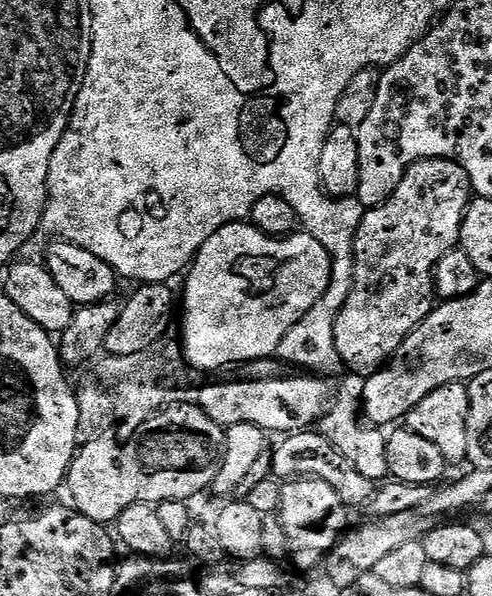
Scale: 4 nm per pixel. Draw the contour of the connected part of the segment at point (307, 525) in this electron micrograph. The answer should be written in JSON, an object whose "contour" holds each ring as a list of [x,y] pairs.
{"contour":[[[296,478],[284,481],[279,491],[277,515],[280,524],[284,526],[284,530],[288,534],[289,562],[292,562],[299,570],[311,570],[318,562],[320,565],[331,553],[344,531],[348,529],[347,514],[349,514],[348,506],[343,503],[341,496],[337,496],[337,492],[333,492],[333,488],[329,488],[329,484],[316,478]]]}

